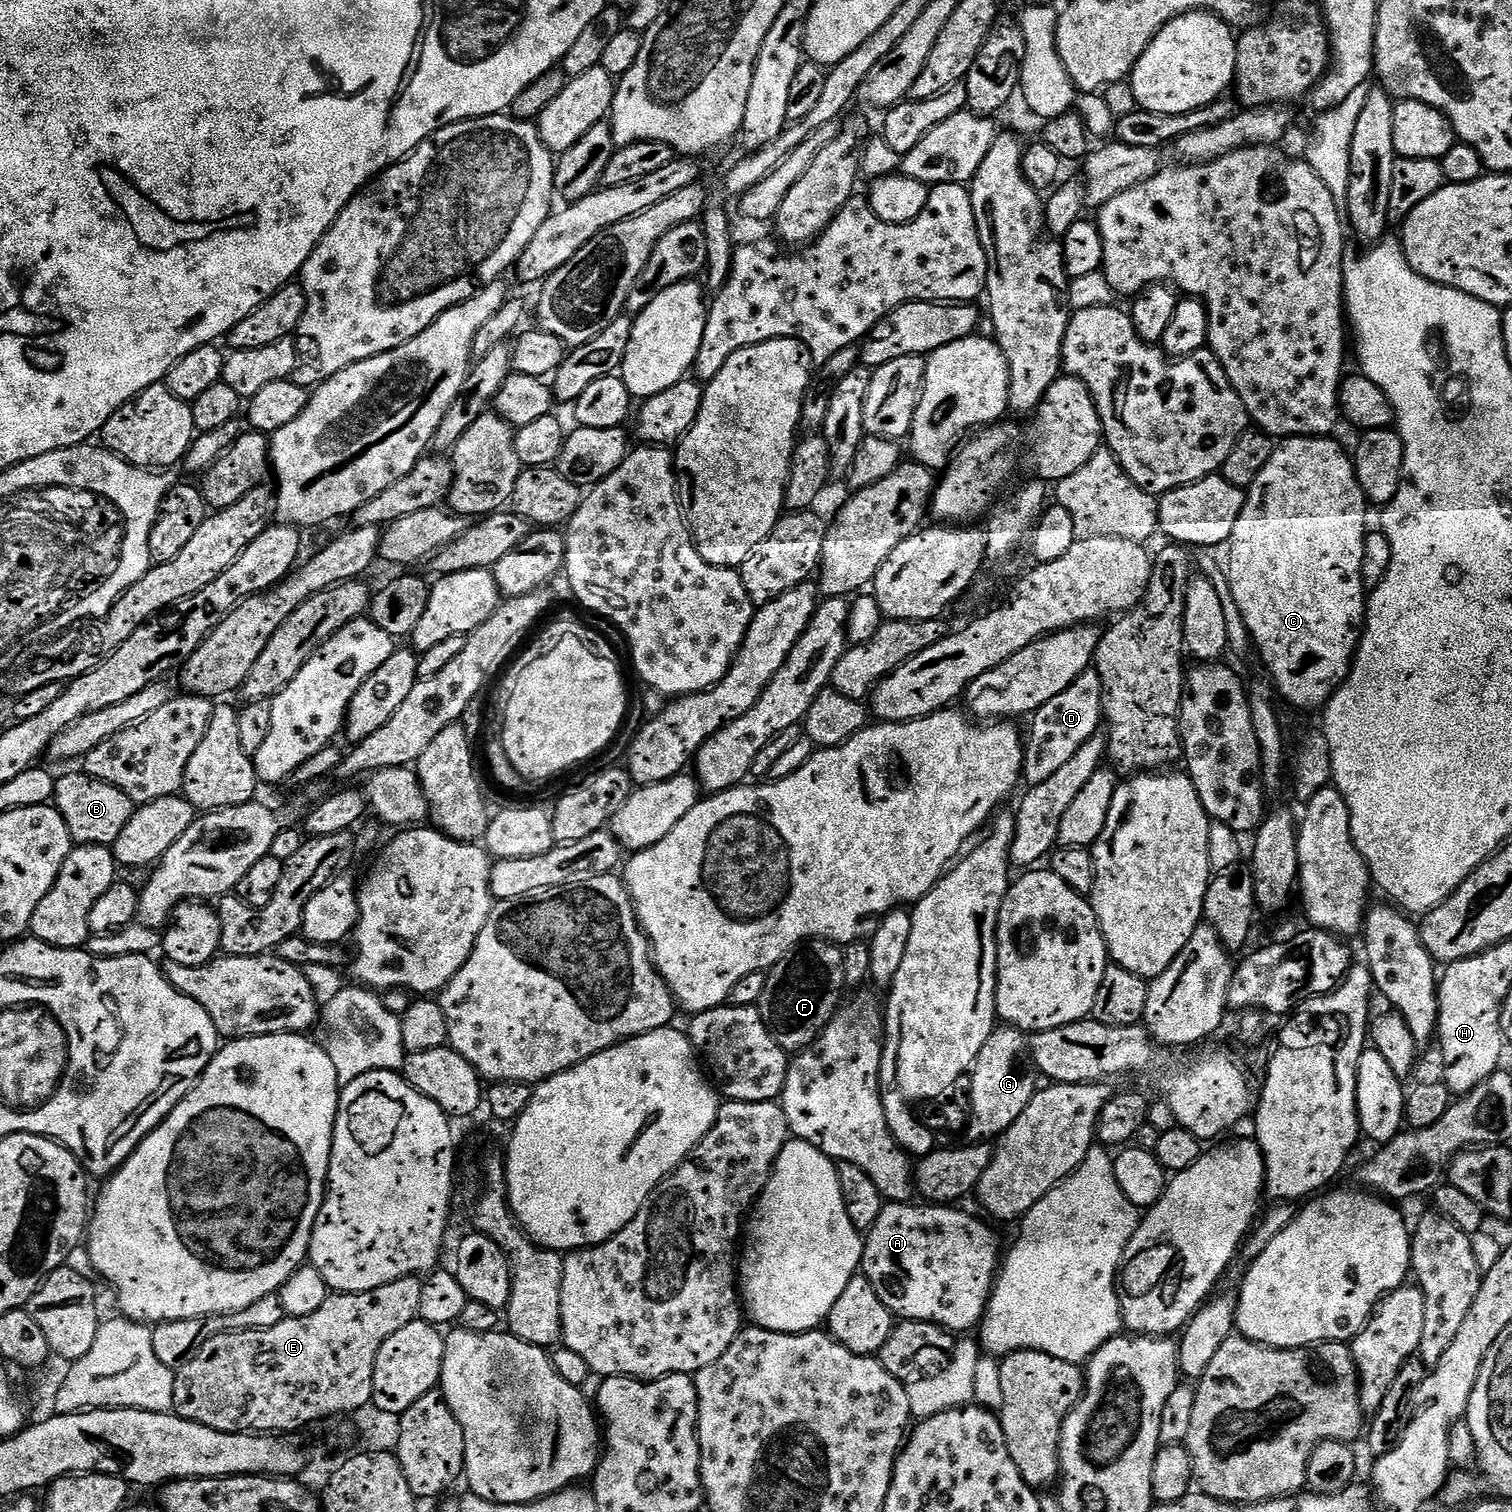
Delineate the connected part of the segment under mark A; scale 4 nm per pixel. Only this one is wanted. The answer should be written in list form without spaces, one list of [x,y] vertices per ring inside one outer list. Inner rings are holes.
[[[888,1202],[885,1203],[882,1214],[878,1214],[878,1222],[864,1236],[864,1258],[862,1261],[862,1275],[874,1286],[878,1298],[890,1309],[893,1317],[900,1320],[921,1320],[922,1322],[934,1322],[938,1326],[947,1328],[953,1334],[968,1334],[977,1327],[984,1318],[984,1312],[988,1309],[988,1300],[992,1296],[992,1290],[996,1283],[997,1275],[1002,1267],[1002,1248],[1000,1252],[1000,1240],[996,1232],[991,1228],[991,1223],[983,1224],[976,1216],[968,1212],[959,1212],[956,1206],[929,1206],[919,1202]]]

